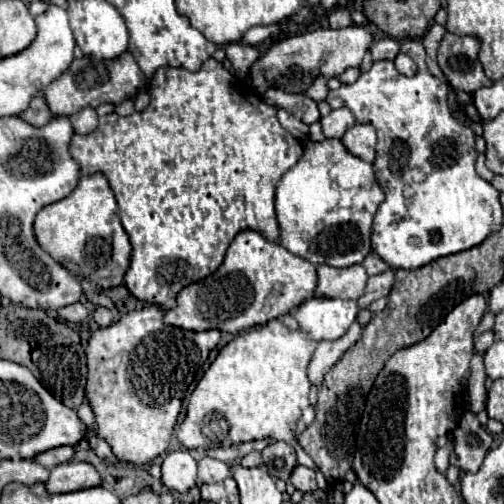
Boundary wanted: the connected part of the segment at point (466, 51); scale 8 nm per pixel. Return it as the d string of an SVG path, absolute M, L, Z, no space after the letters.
M451 32L443 36L437 62L455 90L463 90L471 94L491 84L477 58L479 48L481 42L477 36L457 36Z

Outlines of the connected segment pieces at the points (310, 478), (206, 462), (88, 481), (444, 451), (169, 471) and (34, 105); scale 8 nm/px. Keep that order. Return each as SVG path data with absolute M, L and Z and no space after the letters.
M295 466L295 470L291 472L289 482L301 490L301 492L315 492L317 490L317 482L315 482L315 472L305 468L305 466Z
M209 456L199 460L199 482L221 482L227 476L231 476L229 464L209 458Z
M69 462L69 464L59 464L51 470L51 476L47 480L47 490L53 494L63 494L63 492L93 488L99 484L101 476L89 462Z
M447 434L447 444L437 450L435 454L435 466L439 472L445 472L449 468L449 456L453 452L453 434Z
M189 450L169 452L165 456L161 468L163 468L161 482L169 490L187 492L191 486L197 484L197 462L189 454Z
M41 94L35 96L31 100L31 106L21 114L21 118L33 126L45 126L51 120L51 112L49 112L49 106L45 104L45 96Z

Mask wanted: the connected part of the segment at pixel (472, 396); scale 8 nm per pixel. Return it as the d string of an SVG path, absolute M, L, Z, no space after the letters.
M473 354L471 358L471 374L469 374L469 410L477 414L485 408L487 392L485 392L485 366L483 366L483 354Z

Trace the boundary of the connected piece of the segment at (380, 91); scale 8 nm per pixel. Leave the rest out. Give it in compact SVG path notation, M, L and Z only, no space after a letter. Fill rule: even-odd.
M421 40L401 42L401 52L411 56L419 66L413 78L403 76L395 70L391 60L373 62L369 72L363 72L353 84L343 84L339 90L329 92L327 104L332 109L347 106L359 124L371 124L377 130L377 158L373 162L375 178L385 192L371 232L371 248L377 252L393 270L421 268L441 256L457 254L481 244L489 234L497 232L503 222L503 212L499 204L499 192L475 172L475 134L469 126L459 122L447 104L447 84L427 70L425 48ZM413 170L423 172L423 180L413 178Z

